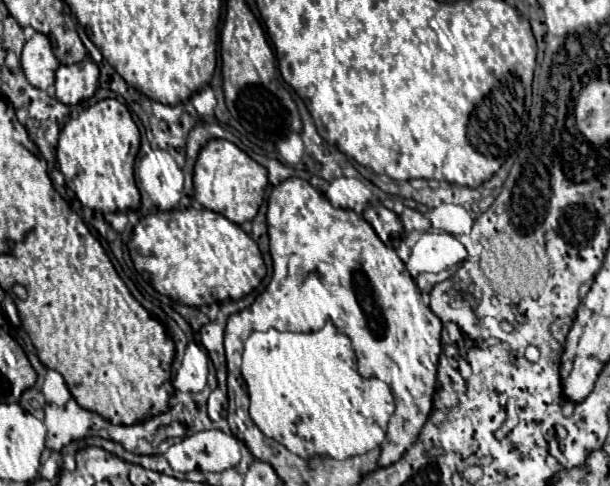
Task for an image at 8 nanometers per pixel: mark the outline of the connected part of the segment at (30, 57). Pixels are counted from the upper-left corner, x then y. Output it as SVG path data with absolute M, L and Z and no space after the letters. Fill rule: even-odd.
M33 34L25 42L23 54L21 54L21 68L29 80L39 90L49 88L55 82L55 70L59 68L57 58L53 56L51 44L45 34Z

